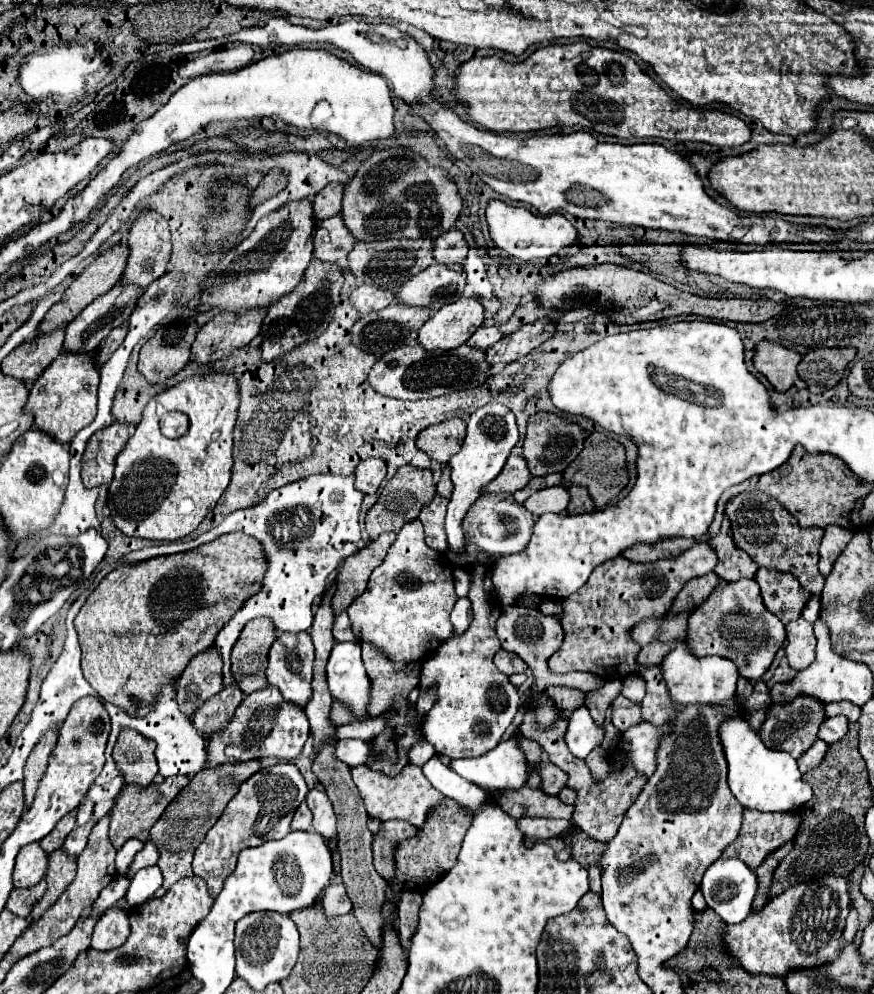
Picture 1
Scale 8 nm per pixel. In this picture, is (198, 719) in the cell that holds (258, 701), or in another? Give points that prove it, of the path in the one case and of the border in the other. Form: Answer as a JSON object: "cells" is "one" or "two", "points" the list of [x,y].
{"cells":"two","points":[[207,740],[214,733],[219,733],[227,728],[244,696]]}

